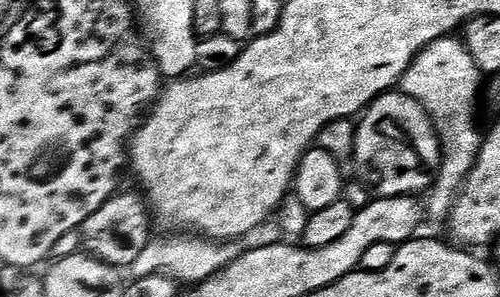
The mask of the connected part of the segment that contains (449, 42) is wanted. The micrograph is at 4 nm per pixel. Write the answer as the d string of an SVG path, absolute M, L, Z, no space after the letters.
M445 37L426 45L426 49L422 49L418 57L414 57L410 69L406 69L398 84L399 90L414 97L414 101L418 101L422 109L426 109L436 126L436 136L440 138L440 169L426 195L427 214L440 221L447 220L452 214L452 207L456 204L480 152L482 130L476 124L480 79L482 80L482 73L474 57L470 57L463 38Z

